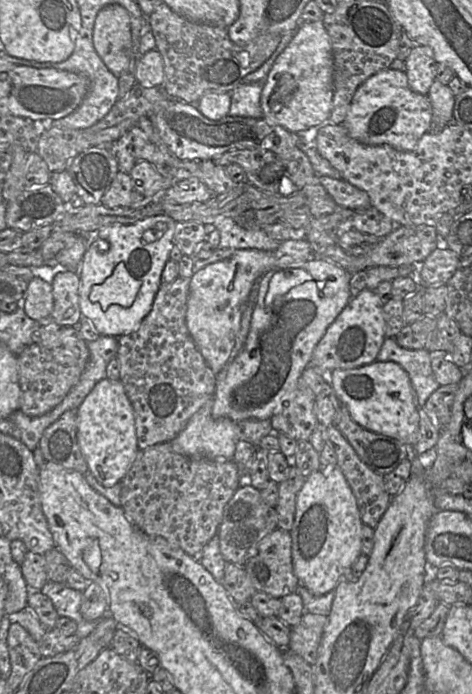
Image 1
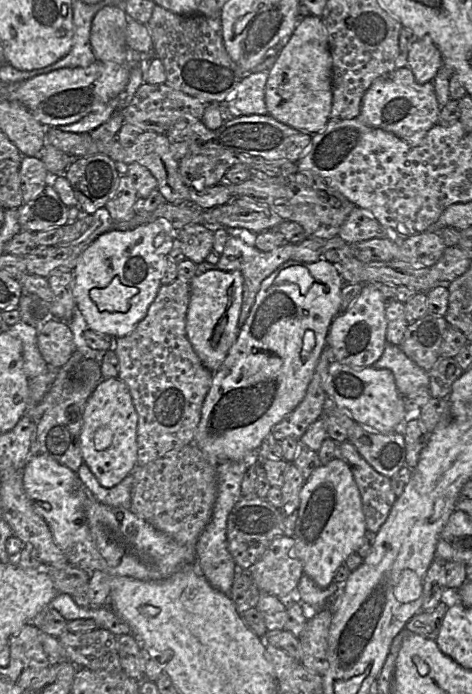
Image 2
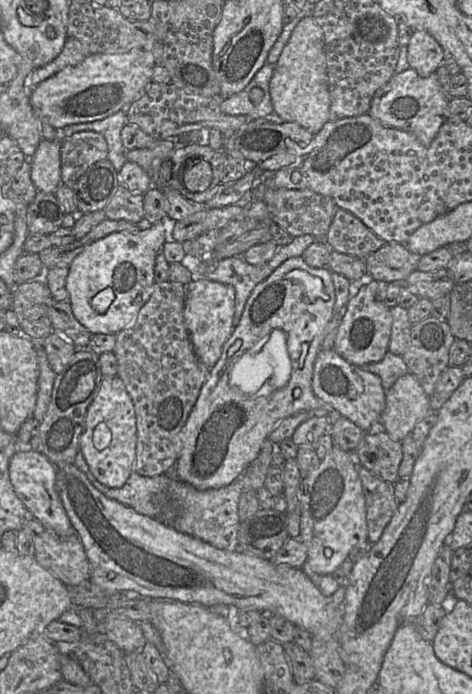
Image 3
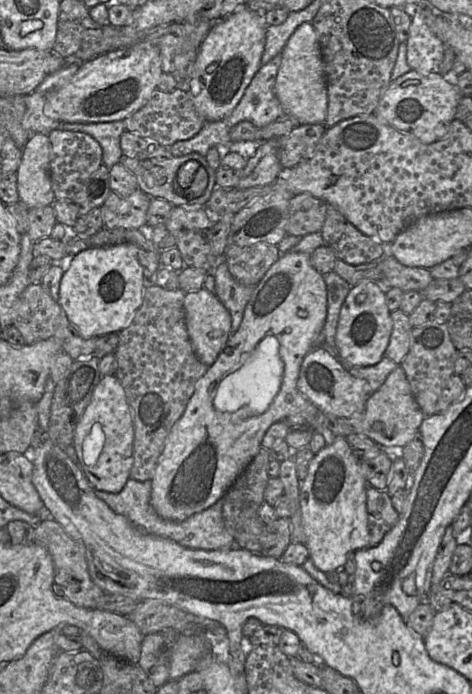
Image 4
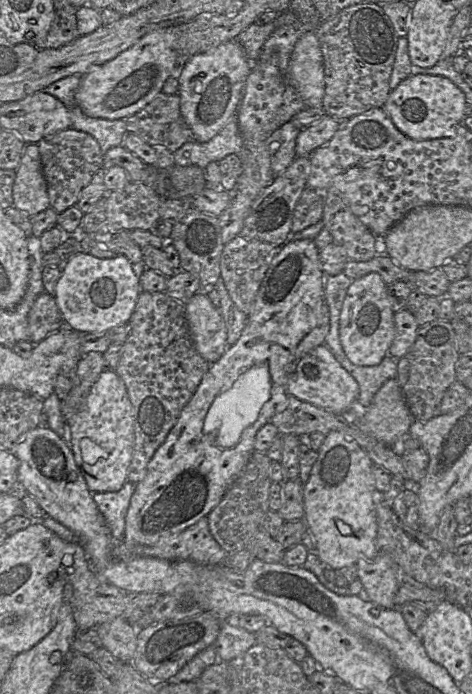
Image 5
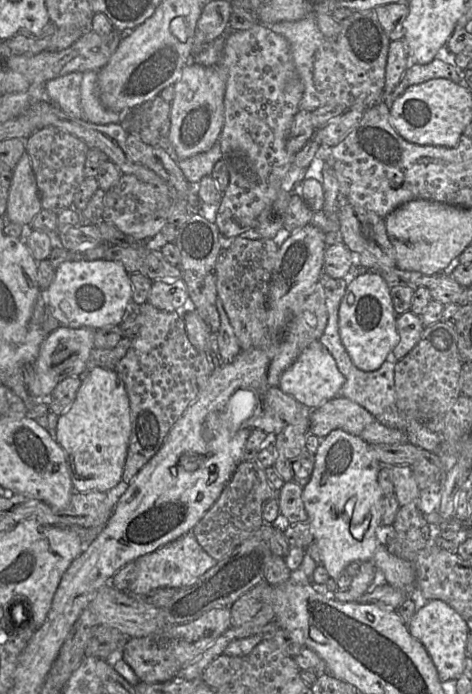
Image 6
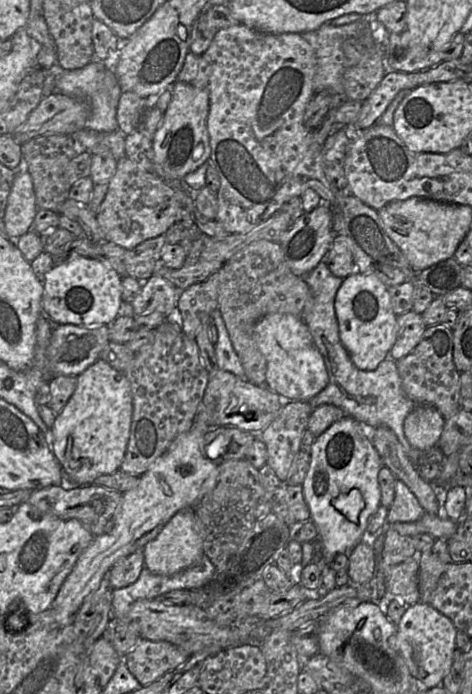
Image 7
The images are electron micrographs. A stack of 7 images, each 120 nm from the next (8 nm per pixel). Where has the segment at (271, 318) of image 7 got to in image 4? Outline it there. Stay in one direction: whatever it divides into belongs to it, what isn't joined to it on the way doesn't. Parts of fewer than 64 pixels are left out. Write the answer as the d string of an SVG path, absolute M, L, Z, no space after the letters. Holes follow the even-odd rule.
M327 347L313 348L304 357L297 387L321 411L341 418L359 416L374 393L365 379L351 375Z

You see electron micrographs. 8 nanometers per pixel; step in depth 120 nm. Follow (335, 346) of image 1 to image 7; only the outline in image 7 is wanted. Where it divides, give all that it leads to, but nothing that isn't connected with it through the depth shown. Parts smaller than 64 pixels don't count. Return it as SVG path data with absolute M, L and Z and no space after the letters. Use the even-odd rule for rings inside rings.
M350 274L343 279L334 305L340 340L351 361L358 369L375 370L385 360L397 337L397 315L392 308L388 286L375 274Z

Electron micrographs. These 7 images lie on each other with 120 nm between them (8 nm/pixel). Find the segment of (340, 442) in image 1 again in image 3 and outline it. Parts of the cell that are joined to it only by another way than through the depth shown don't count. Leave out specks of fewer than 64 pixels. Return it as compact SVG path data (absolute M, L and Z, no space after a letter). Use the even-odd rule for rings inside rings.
M357 463L365 496L368 541L376 543L397 510L394 483L384 481Z

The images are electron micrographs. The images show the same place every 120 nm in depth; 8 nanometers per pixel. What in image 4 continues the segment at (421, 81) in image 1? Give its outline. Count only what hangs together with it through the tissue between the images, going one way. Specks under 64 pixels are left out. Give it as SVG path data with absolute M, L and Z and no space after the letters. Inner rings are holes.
M406 6L412 17L407 44L407 63L411 69L422 74L438 71L445 54L446 45L426 22L426 6Z

